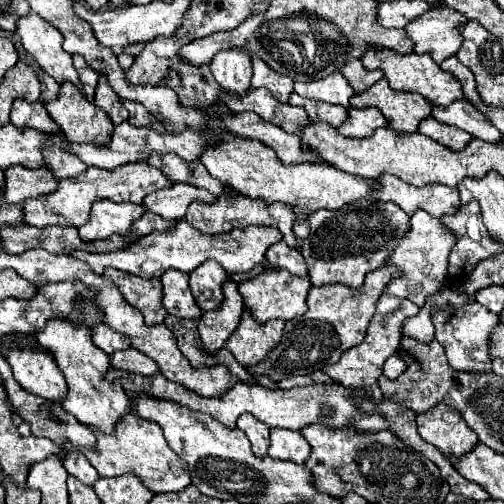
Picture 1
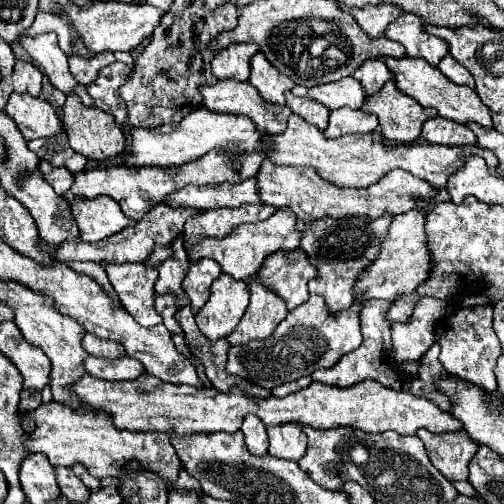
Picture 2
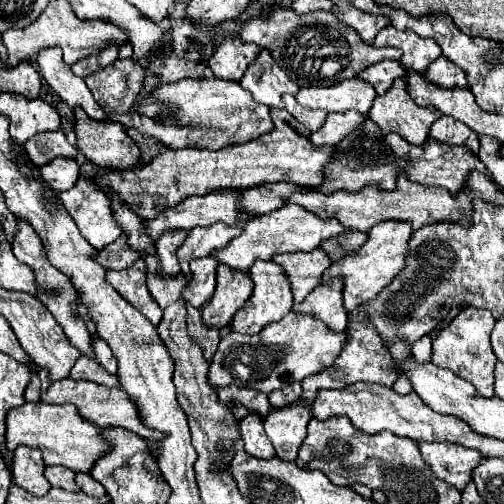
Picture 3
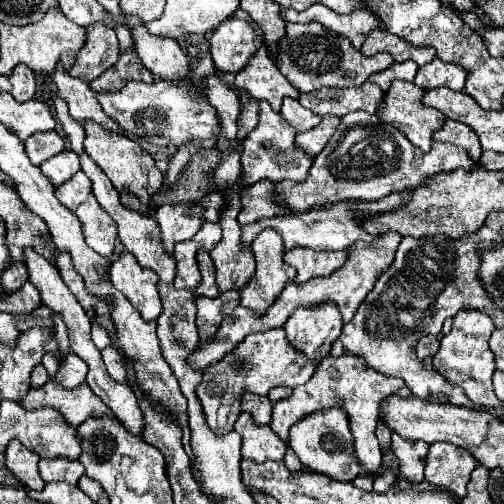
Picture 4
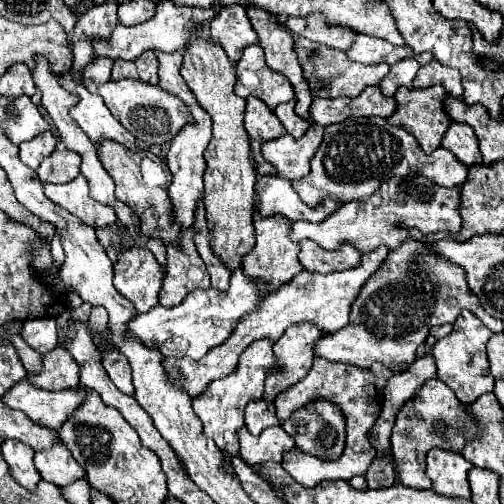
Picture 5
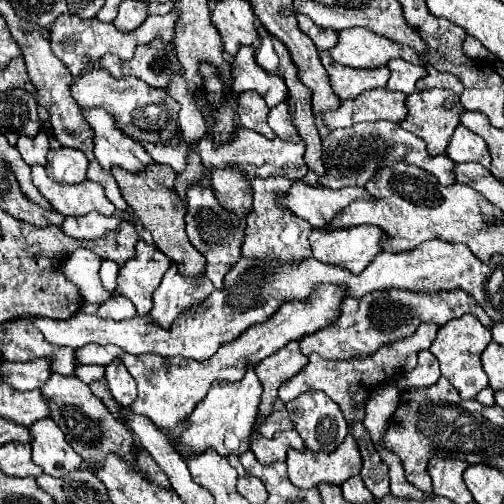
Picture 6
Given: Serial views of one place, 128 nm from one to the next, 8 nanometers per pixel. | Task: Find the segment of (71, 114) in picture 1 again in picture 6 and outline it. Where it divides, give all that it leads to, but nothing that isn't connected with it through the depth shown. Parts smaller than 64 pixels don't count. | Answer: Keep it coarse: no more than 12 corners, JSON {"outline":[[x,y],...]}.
{"outline":[[112,168],[122,198],[154,244],[200,276],[204,258],[186,236],[176,172]]}

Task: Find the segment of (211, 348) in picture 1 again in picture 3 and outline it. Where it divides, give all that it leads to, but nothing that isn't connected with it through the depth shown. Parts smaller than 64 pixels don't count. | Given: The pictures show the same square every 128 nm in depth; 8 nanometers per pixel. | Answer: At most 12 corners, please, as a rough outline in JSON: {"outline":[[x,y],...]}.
{"outline":[[218,264],[202,324],[224,328],[252,294],[246,272]]}

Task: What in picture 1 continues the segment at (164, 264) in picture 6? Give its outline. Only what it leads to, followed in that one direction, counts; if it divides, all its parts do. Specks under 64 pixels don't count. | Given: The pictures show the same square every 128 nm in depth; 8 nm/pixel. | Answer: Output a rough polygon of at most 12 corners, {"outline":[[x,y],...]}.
{"outline":[[106,268],[124,298],[140,308],[148,326],[162,324],[160,278],[144,280]]}

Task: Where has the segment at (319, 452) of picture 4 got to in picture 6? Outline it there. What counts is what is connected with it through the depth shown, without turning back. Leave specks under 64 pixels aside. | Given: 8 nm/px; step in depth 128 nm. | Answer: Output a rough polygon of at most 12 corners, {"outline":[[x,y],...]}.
{"outline":[[322,392],[288,402],[294,430],[314,452],[348,434],[342,410]]}

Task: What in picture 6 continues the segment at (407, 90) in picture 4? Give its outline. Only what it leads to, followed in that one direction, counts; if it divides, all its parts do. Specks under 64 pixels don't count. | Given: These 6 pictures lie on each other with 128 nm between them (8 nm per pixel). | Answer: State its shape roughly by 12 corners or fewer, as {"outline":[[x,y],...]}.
{"outline":[[452,90],[406,96],[400,126],[446,154],[464,110]]}

